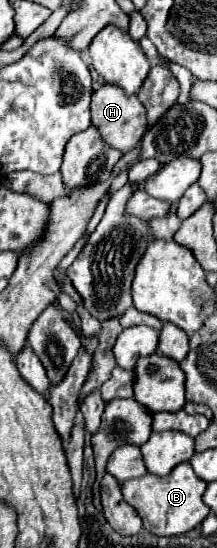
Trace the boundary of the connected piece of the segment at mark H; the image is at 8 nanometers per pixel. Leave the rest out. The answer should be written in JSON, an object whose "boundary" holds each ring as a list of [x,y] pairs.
{"boundary":[[[103,85],[91,97],[91,125],[99,129],[107,145],[111,145],[113,149],[119,149],[121,153],[127,153],[135,149],[135,145],[139,145],[139,141],[143,139],[147,131],[147,117],[145,117],[145,109],[141,101],[137,99],[137,95],[127,97],[119,87]]]}

